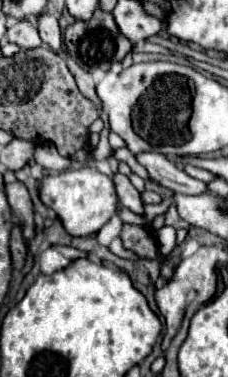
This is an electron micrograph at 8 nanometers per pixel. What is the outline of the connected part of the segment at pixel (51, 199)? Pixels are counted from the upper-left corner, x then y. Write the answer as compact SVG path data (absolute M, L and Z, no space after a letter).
M91 167L69 169L57 175L45 175L41 179L39 199L43 205L57 213L65 231L73 237L89 237L97 233L117 211L117 193L113 179Z

